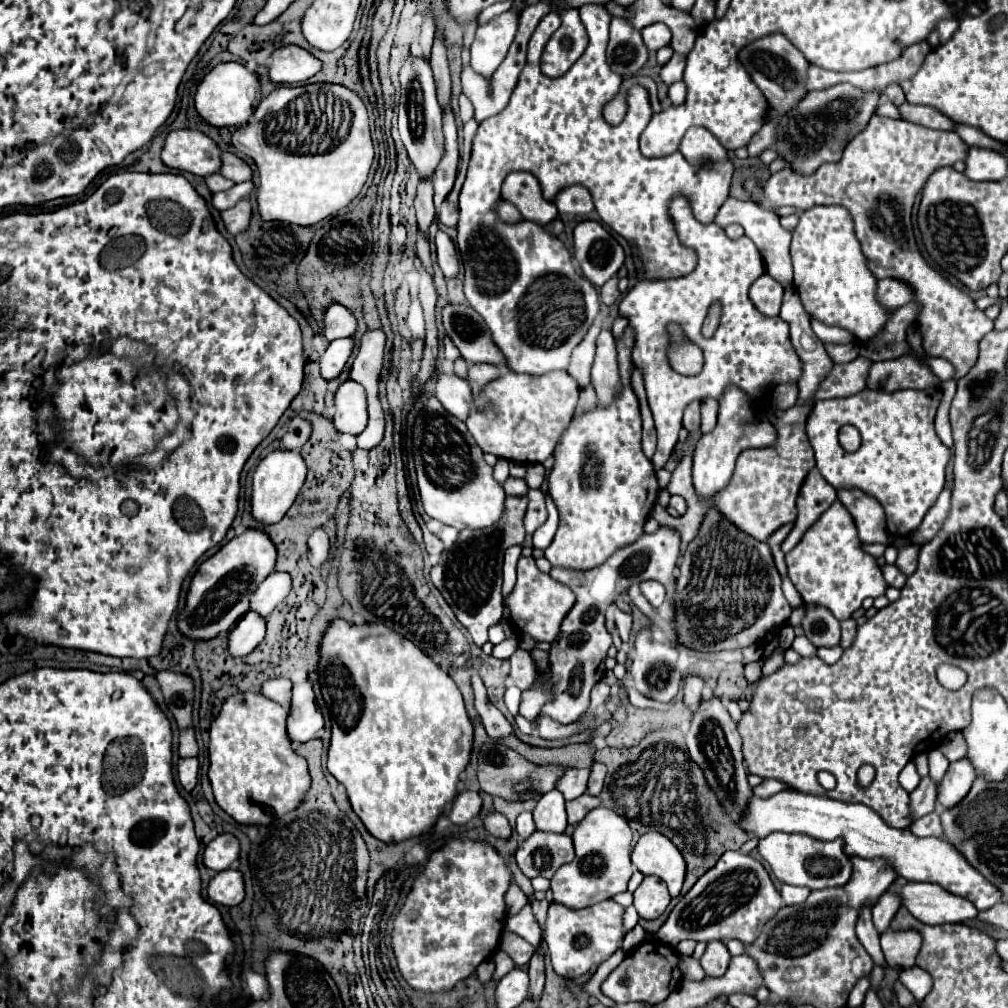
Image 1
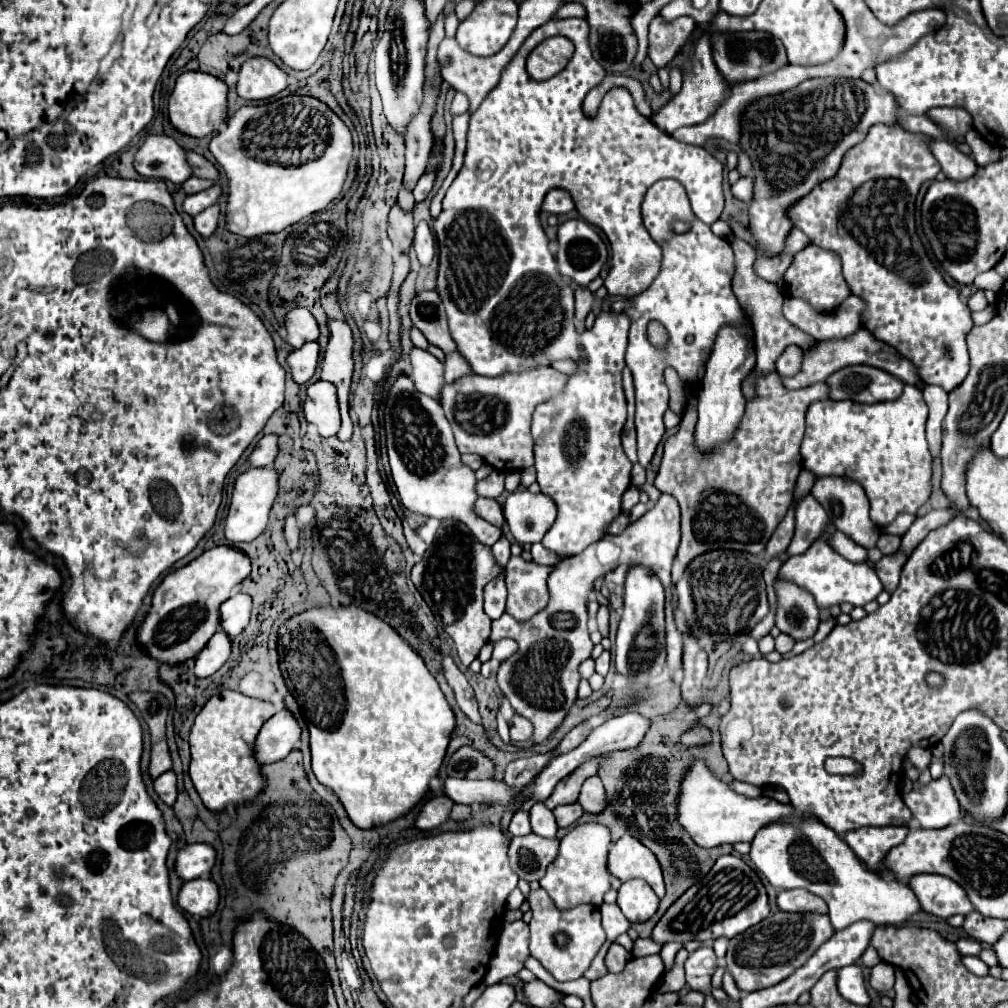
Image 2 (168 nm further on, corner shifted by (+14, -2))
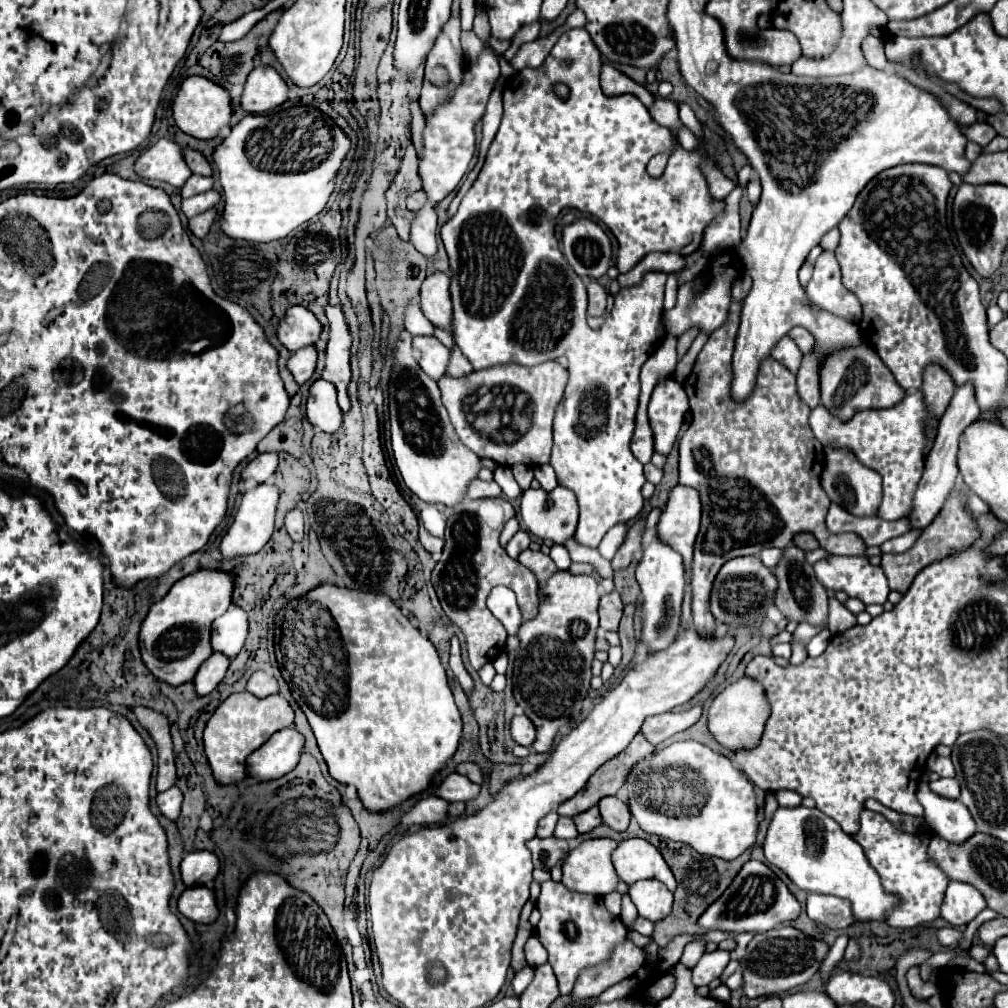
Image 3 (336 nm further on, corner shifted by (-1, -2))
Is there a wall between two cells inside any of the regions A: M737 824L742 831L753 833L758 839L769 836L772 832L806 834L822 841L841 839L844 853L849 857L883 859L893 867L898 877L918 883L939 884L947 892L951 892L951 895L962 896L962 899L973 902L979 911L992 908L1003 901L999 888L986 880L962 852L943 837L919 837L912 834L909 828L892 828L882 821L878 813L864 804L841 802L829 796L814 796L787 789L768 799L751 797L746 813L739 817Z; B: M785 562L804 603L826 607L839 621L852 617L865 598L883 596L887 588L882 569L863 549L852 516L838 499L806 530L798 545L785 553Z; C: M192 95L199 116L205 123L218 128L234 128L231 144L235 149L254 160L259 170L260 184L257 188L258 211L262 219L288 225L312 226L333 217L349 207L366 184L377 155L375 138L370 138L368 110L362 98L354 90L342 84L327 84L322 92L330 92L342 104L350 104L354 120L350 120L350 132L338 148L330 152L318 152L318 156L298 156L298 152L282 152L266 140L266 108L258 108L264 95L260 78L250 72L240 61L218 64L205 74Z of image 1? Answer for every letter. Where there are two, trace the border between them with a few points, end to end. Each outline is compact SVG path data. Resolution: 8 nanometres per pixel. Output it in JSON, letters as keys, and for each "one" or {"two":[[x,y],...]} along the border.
{"A":"one","B":"one","C":{"two":[[256,106],[246,123],[234,128]]}}

